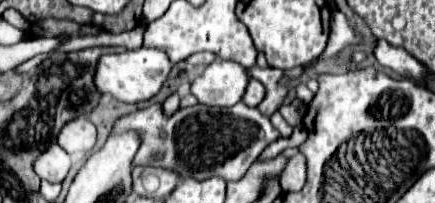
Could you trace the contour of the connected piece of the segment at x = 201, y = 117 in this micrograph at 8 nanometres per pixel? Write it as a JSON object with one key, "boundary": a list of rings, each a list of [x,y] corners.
{"boundary":[[[242,102],[232,108],[196,104],[190,108],[178,108],[172,116],[164,114],[162,104],[150,104],[148,108],[120,116],[112,126],[112,134],[128,130],[140,134],[140,148],[134,156],[134,166],[158,166],[194,180],[220,176],[226,182],[240,180],[260,152],[280,136],[268,116]]]}

